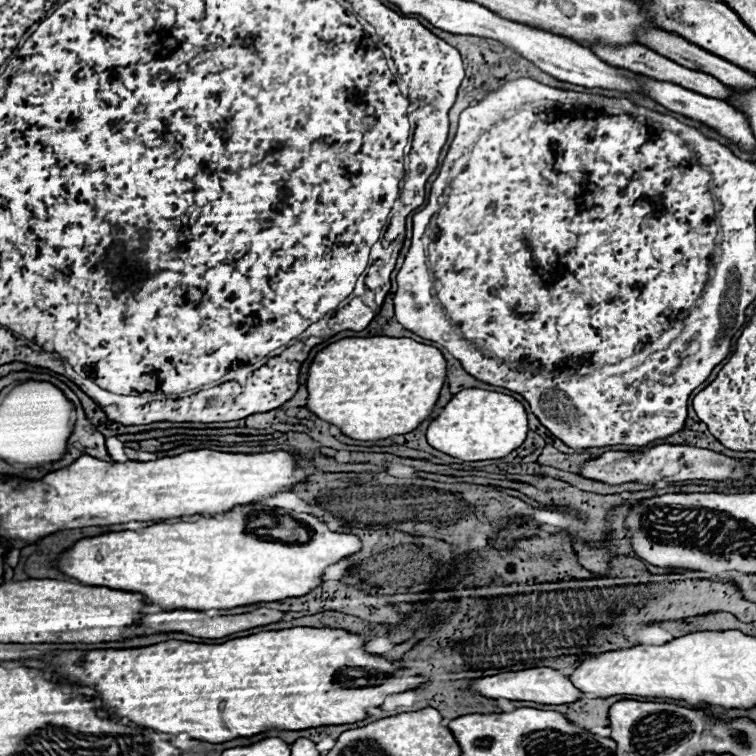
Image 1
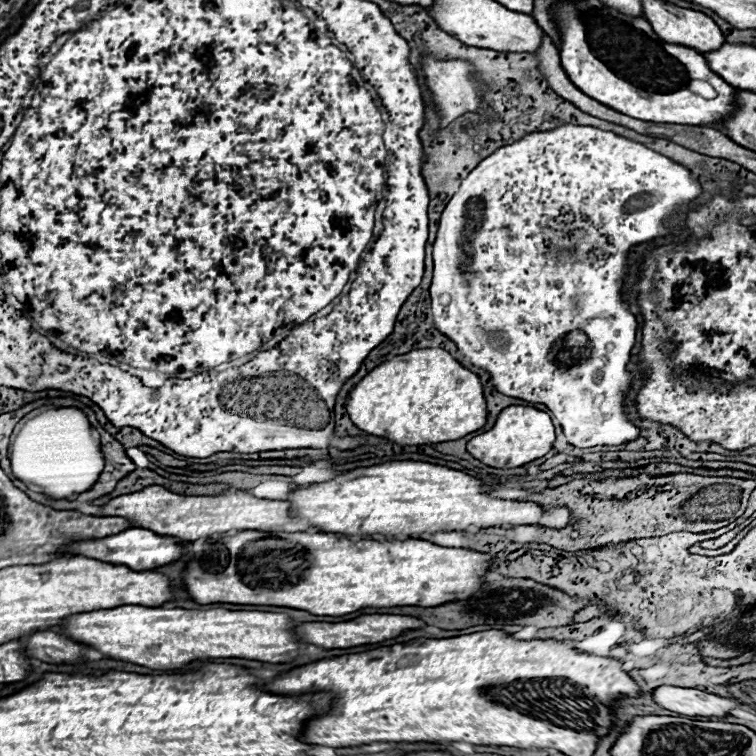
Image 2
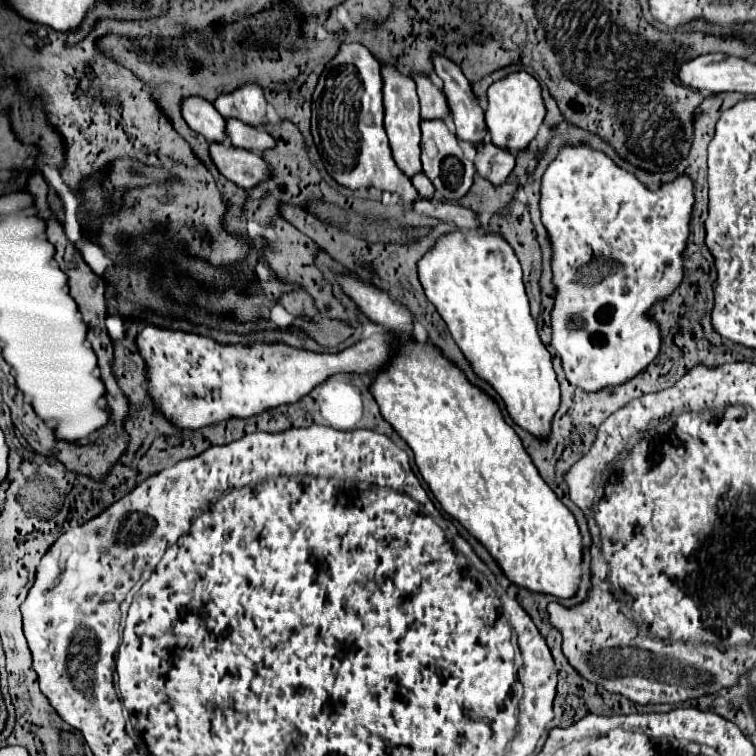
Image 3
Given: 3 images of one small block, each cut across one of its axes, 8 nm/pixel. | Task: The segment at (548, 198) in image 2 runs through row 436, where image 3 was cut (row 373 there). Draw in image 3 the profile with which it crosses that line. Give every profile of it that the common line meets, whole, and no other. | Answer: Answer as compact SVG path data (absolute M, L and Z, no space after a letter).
M562 146L558 158L548 166L548 170L542 178L540 210L542 210L542 222L548 230L550 242L554 246L552 270L554 270L554 284L556 284L556 290L558 290L556 298L554 298L556 300L554 310L552 310L552 346L560 354L566 378L572 384L582 386L586 392L596 392L596 390L600 390L604 386L610 386L610 384L622 384L628 378L636 376L640 370L644 370L656 358L656 354L660 350L660 330L658 330L658 324L646 316L646 312L658 298L668 296L682 282L682 274L684 274L682 272L682 252L684 252L686 240L688 240L688 222L690 222L692 204L694 204L694 184L688 176L680 176L678 180L658 188L656 192L652 192L634 174L630 174L630 172L618 168L616 164L612 164L606 154L594 152L586 146L578 146L578 148Z

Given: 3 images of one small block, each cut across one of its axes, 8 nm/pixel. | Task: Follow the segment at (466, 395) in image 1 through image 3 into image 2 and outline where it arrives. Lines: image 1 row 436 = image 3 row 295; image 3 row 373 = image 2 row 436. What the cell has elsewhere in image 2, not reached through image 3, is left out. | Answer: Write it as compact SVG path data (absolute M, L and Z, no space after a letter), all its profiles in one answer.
M508 406L498 414L496 424L488 432L468 440L466 450L486 466L518 468L536 458L542 458L552 448L552 442L554 442L554 426L546 412L536 410L532 406Z

